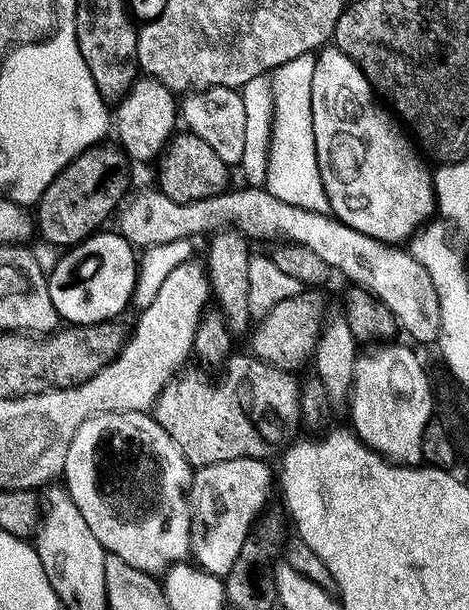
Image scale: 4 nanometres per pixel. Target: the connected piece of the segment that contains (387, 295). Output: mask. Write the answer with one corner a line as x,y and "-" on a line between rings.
241,187
188,204
172,202
172,198
165,196
161,190
135,191
117,213
117,231
138,250
160,246
164,242
190,240
194,236
205,237
207,234
230,229
242,233
251,241
270,240
269,242
308,246
308,250
328,262
328,266
337,275
339,272
340,275
347,276
351,285
363,288
382,302
398,320
399,329
403,333
406,331
415,340
415,345
430,344
433,340
435,343
441,337
442,319
436,286
432,286
428,270
424,270
424,266
420,266
420,262
416,262
409,251
368,238
366,234
352,230
347,224
341,224
331,215
280,202
265,187

